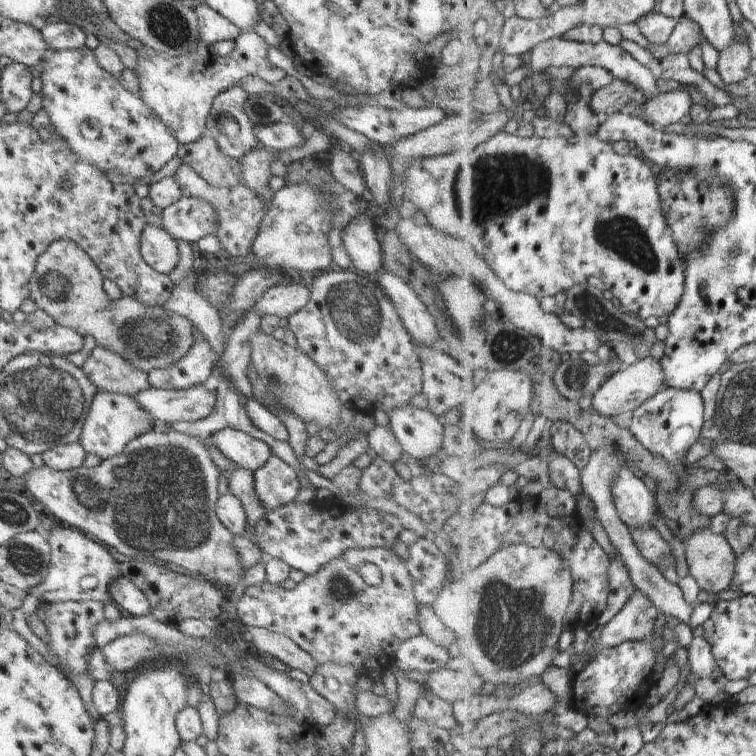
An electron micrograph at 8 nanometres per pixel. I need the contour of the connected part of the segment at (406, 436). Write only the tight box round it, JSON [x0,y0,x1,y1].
[388,403,444,460]

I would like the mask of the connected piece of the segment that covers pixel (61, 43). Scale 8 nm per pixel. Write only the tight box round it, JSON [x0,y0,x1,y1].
[40,22,86,51]

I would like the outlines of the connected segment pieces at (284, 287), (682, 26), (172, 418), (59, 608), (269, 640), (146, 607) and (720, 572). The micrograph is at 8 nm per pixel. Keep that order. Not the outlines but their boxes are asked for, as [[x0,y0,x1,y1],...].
[[252,279,311,318],[647,15,704,59],[132,385,217,424],[43,601,104,677],[244,627,319,677],[110,577,150,617],[686,531,739,593]]

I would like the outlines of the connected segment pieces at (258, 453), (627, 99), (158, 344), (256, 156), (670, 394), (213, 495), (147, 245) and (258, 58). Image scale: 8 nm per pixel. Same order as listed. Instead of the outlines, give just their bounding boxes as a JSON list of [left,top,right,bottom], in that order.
[[210,429,273,472],[589,79,640,118],[27,239,193,372],[240,148,277,203],[630,386,704,465],[23,430,246,590],[140,224,180,275],[135,3,287,145]]

